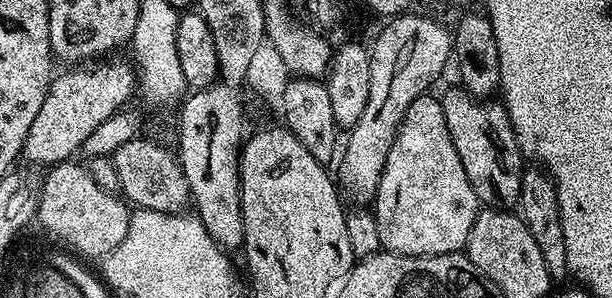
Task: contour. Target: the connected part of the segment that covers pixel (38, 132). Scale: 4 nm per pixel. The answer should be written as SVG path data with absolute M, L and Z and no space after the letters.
M103 57L75 65L72 71L54 76L45 93L45 101L29 125L27 140L23 142L24 160L40 163L50 169L57 163L68 162L80 150L82 143L102 122L128 106L127 98L137 91L137 71L130 62L119 57Z

